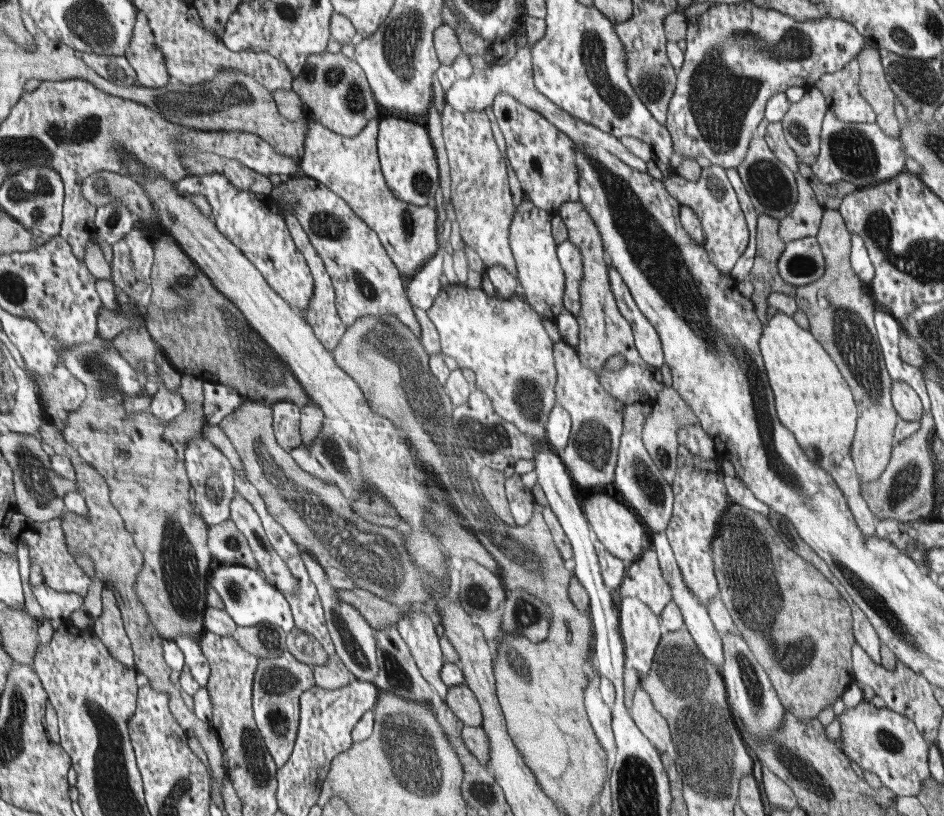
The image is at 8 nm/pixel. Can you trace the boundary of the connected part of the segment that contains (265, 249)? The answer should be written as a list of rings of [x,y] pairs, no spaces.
[[[220,173],[188,175],[184,180],[174,181],[174,189],[178,189],[181,196],[204,196],[211,206],[210,217],[217,228],[249,257],[268,283],[293,308],[300,310],[301,316],[307,315],[305,312],[309,310],[315,291],[313,273],[293,240],[286,216],[271,195],[238,190],[226,175]]]

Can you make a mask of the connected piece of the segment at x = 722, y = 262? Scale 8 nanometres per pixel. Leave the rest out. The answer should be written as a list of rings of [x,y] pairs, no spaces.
[[[716,165],[705,167],[701,170],[701,177],[697,182],[685,180],[685,177],[676,172],[673,172],[668,179],[663,177],[661,182],[682,205],[689,206],[700,216],[707,238],[705,249],[713,263],[722,272],[732,271],[737,260],[745,254],[750,240],[748,236],[752,233],[746,228],[744,210],[738,200],[737,191],[729,182],[725,168]]]

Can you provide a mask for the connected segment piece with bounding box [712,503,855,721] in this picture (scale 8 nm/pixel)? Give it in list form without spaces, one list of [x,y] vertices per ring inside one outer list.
[[[738,503],[730,505],[730,508],[725,510],[724,516],[720,519],[720,523],[717,524],[717,537],[712,543],[716,575],[720,581],[720,596],[736,624],[736,630],[749,643],[749,647],[753,649],[757,660],[764,666],[765,672],[770,676],[774,687],[777,689],[777,695],[780,697],[781,703],[785,705],[785,710],[792,712],[800,720],[808,721],[812,720],[812,718],[817,718],[824,708],[833,706],[834,702],[843,695],[843,692],[854,679],[852,674],[851,648],[855,643],[855,634],[853,633],[853,612],[848,601],[811,562],[803,559],[802,556],[788,548],[784,539],[776,532],[768,518],[757,511],[752,511],[738,505]]]

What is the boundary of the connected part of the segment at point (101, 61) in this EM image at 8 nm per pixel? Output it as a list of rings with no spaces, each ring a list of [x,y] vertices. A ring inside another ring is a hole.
[[[83,53],[82,59],[101,77],[122,86],[137,85],[136,71],[125,56],[103,56]]]

